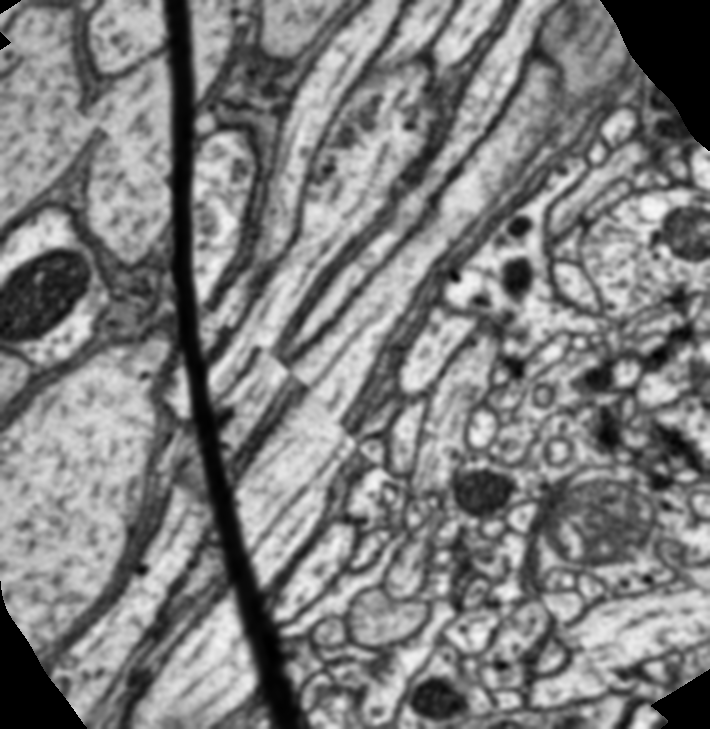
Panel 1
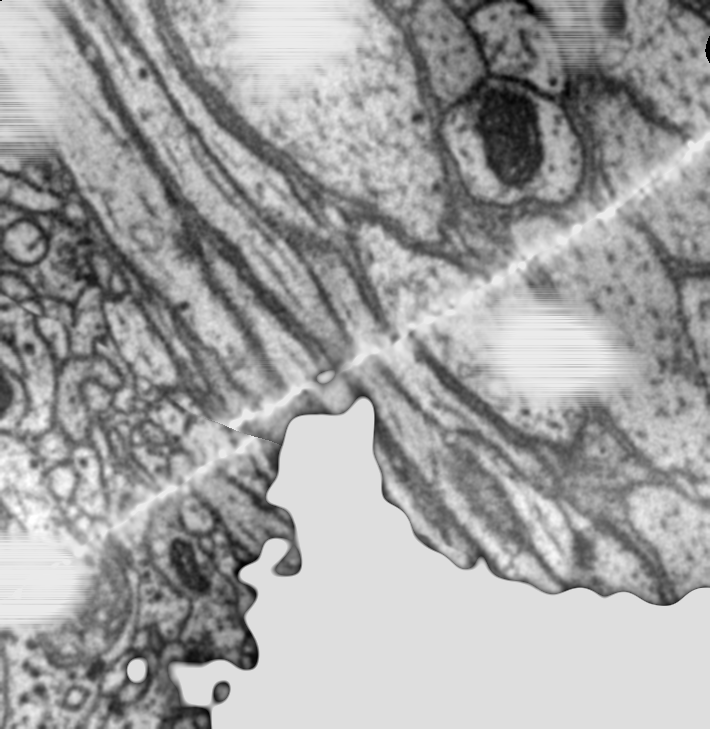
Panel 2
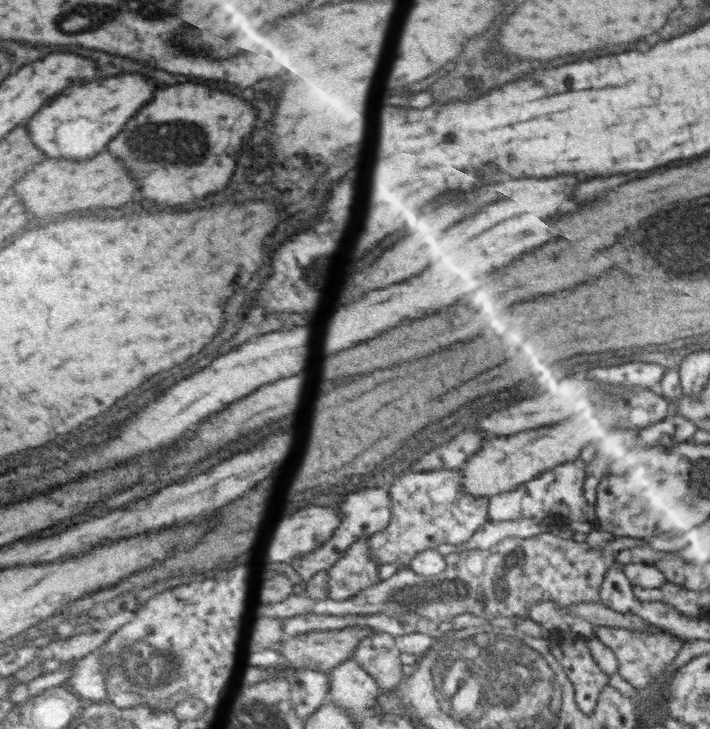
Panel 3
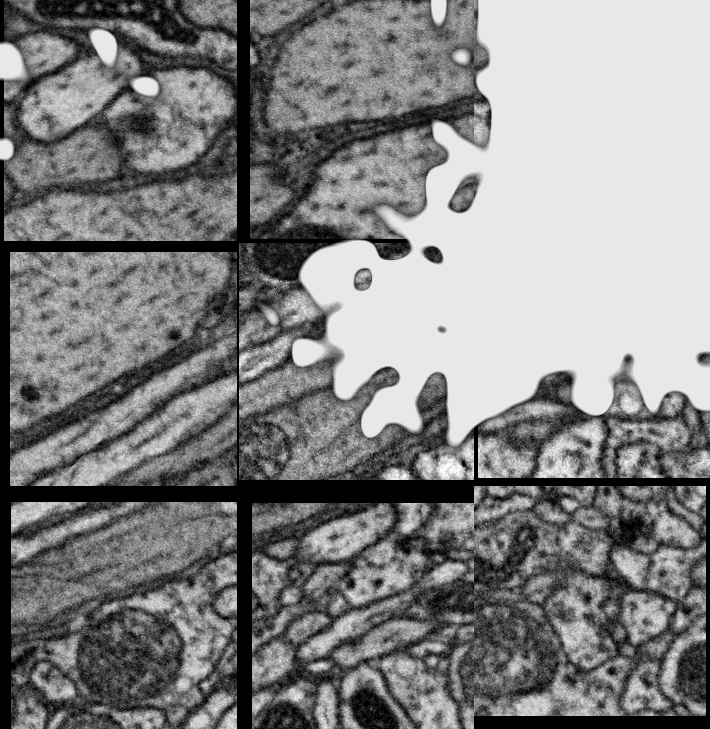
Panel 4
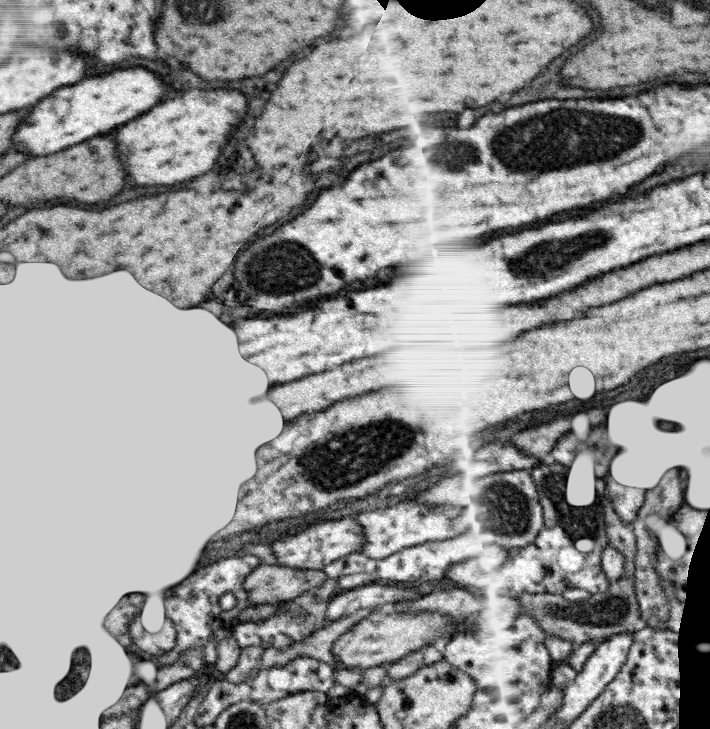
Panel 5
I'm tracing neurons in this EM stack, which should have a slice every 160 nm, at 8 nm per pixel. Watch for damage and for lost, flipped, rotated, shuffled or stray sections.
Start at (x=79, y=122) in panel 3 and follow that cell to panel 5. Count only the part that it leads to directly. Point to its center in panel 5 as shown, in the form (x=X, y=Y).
(x=99, y=104)

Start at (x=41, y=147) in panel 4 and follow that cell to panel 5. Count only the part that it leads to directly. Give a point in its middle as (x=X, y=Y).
(x=90, y=171)

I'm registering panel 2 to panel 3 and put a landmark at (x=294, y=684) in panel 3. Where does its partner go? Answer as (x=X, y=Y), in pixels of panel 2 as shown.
(x=33, y=415)

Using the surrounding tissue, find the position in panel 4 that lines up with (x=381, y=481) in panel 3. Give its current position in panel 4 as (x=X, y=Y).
(x=399, y=461)

